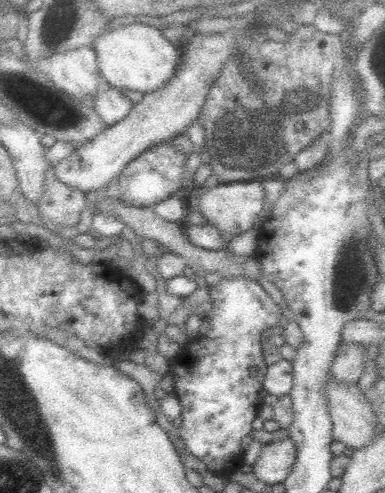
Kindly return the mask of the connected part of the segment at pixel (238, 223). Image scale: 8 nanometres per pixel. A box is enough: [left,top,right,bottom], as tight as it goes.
[193,181,264,237]

